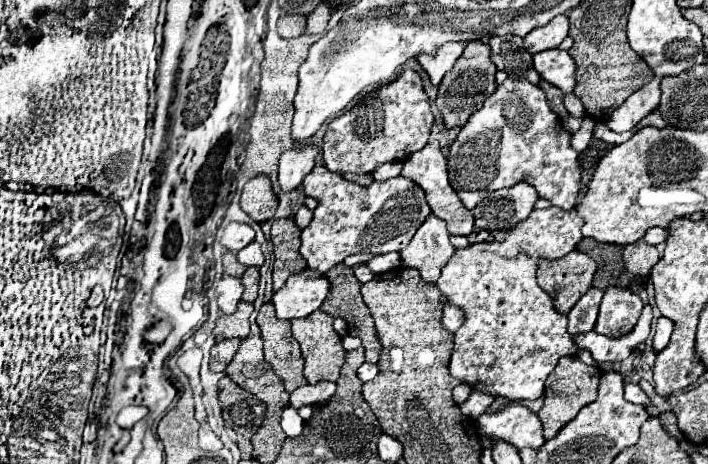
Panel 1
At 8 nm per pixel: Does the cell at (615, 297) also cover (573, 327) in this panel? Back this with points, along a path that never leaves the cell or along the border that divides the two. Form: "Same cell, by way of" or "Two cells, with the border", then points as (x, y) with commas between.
Two cells, with the border (594, 331), (598, 319), (599, 307), (602, 298), (604, 297), (605, 291)

